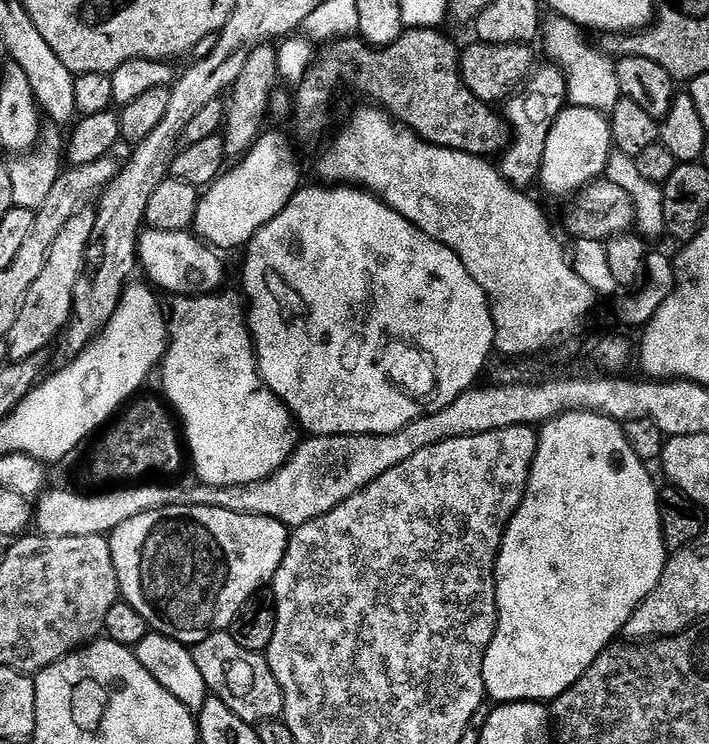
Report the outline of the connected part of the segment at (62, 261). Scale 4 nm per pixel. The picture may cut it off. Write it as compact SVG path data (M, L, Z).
M91 207L83 208L58 234L54 246L50 246L50 254L42 274L30 286L30 294L26 294L26 302L22 302L22 310L18 314L18 322L10 330L6 347L13 361L25 360L34 354L45 351L52 339L59 337L67 329L72 319L72 303L74 290L84 275L84 265L88 258L90 238L94 234L95 211Z

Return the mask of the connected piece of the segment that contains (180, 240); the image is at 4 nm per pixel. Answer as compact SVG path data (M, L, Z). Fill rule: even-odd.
M157 228L141 231L138 249L139 267L142 272L144 268L145 274L149 276L147 279L161 293L172 292L173 297L211 296L219 293L225 287L224 264L219 256L221 253L211 252L199 239L203 240L191 231L163 232Z

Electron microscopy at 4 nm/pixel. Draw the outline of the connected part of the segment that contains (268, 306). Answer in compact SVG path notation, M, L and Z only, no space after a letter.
M319 186L320 188L301 187L296 196L286 206L286 210L282 210L282 214L278 214L278 218L274 218L271 222L256 233L249 244L246 245L246 253L248 252L248 261L244 264L244 292L246 297L246 315L248 318L248 330L252 333L252 346L256 350L256 364L260 367L260 376L264 380L264 385L280 399L287 408L290 409L293 416L296 417L297 425L301 429L305 428L305 433L314 436L385 436L386 434L394 434L398 430L402 430L406 426L410 426L412 422L428 416L431 412L442 410L446 406L450 406L450 402L454 402L454 398L458 398L463 392L467 392L469 388L477 383L476 380L480 376L480 371L484 368L484 363L488 360L488 355L493 355L494 345L496 343L496 327L494 326L494 318L492 317L492 308L488 304L488 296L482 290L482 286L478 286L478 282L474 282L474 278L470 274L470 270L466 270L466 266L462 266L462 262L458 258L458 254L454 254L454 250L450 250L442 242L438 242L434 238L430 238L422 229L414 227L406 217L398 214L388 204L385 204L379 196L373 196L371 192L359 186Z

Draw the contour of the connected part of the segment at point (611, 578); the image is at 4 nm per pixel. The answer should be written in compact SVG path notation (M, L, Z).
M567 412L558 418L548 421L539 429L538 439L536 441L536 457L532 463L530 470L530 478L526 486L526 494L522 498L522 502L518 506L518 510L514 514L514 518L508 523L508 529L504 532L504 544L500 548L500 553L496 559L496 605L498 606L498 622L496 623L496 633L490 642L490 646L484 655L484 691L489 701L495 702L497 705L516 704L519 700L534 700L537 702L551 702L557 700L563 692L570 690L570 686L574 686L574 682L578 682L578 678L582 678L582 674L586 674L586 670L590 670L590 666L594 662L594 658L598 658L598 654L602 654L608 649L608 645L613 643L623 633L626 622L634 614L634 610L640 603L649 596L651 592L658 586L658 582L664 573L666 563L666 549L664 546L664 535L662 534L662 526L660 525L660 493L658 484L652 481L652 476L648 473L649 465L638 458L638 454L634 454L634 450L630 450L630 442L626 442L626 434L623 427L617 421L599 416L593 412Z

